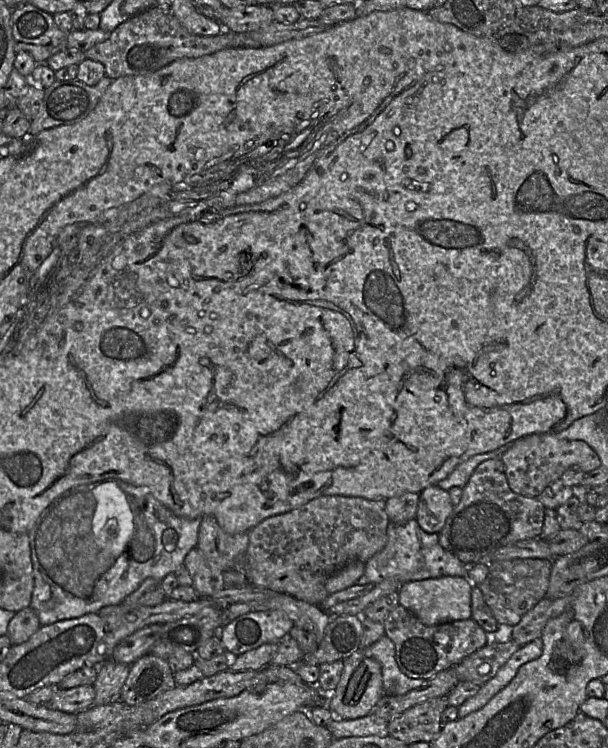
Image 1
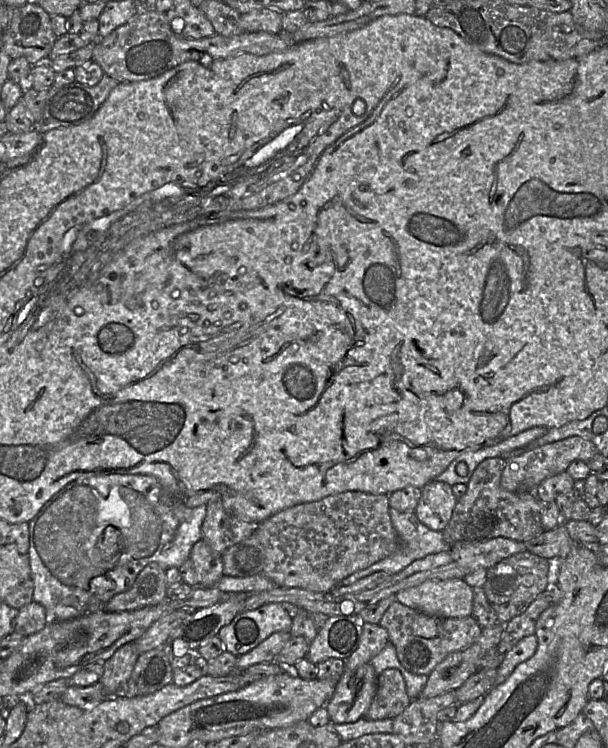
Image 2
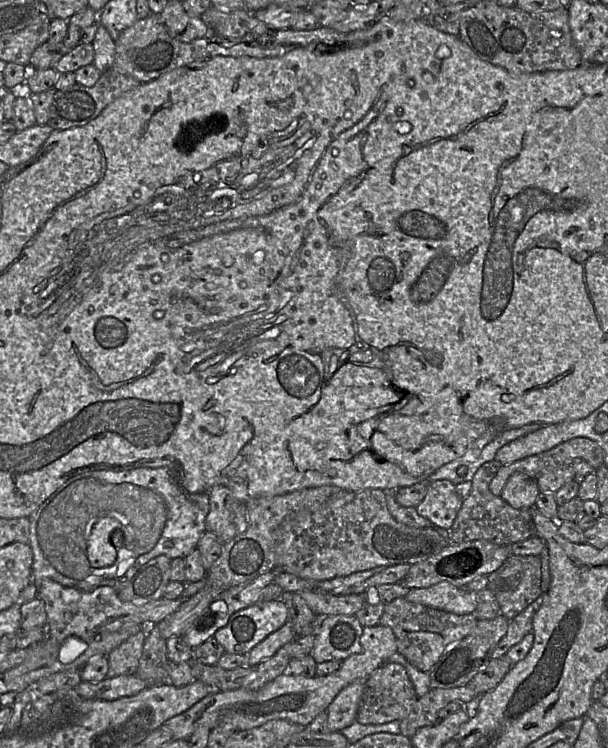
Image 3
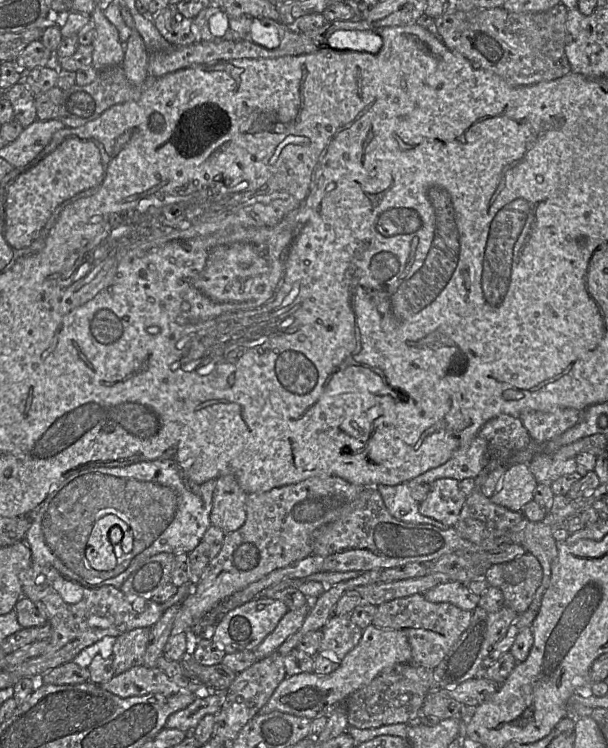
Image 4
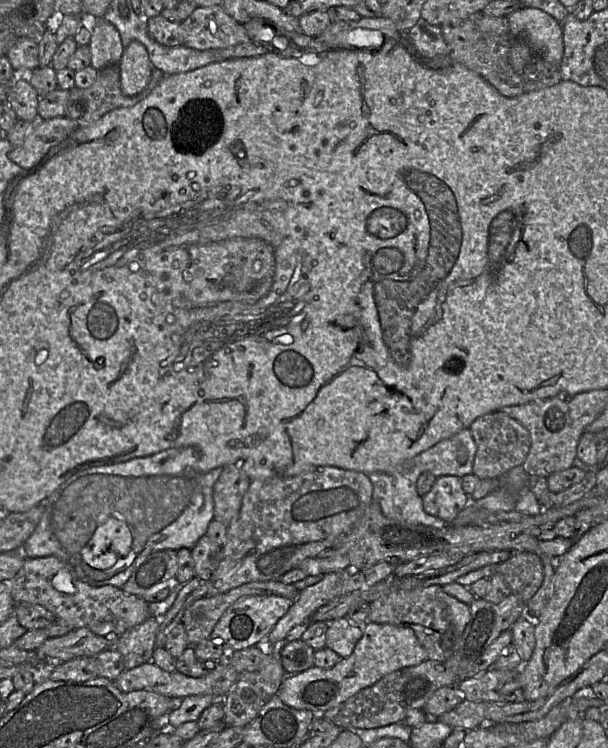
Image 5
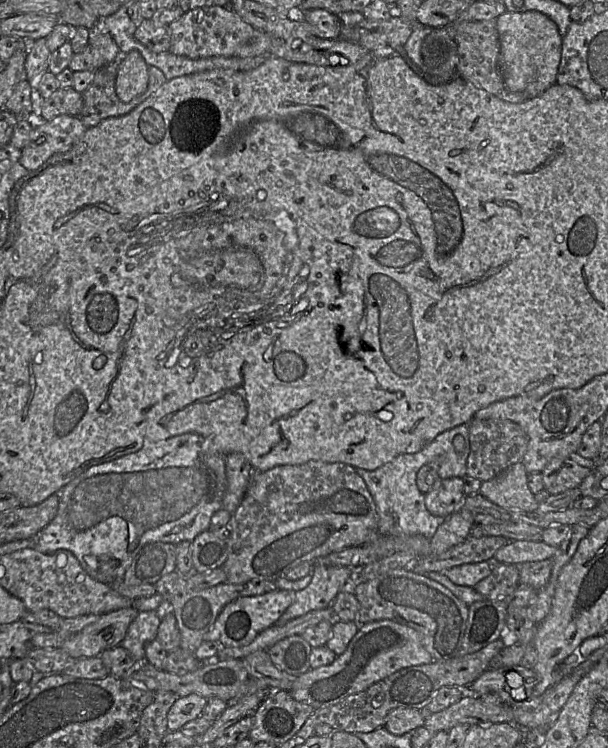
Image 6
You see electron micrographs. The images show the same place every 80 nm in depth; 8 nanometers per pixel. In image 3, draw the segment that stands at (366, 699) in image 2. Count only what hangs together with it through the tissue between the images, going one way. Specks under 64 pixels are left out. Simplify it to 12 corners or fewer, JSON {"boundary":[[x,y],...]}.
{"boundary":[[366,679],[338,693],[326,710],[325,731],[356,720]]}

